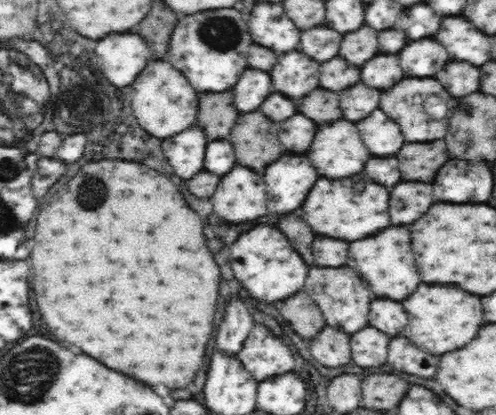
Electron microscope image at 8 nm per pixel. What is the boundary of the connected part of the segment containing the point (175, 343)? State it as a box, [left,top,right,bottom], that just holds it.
[31,160,223,390]

